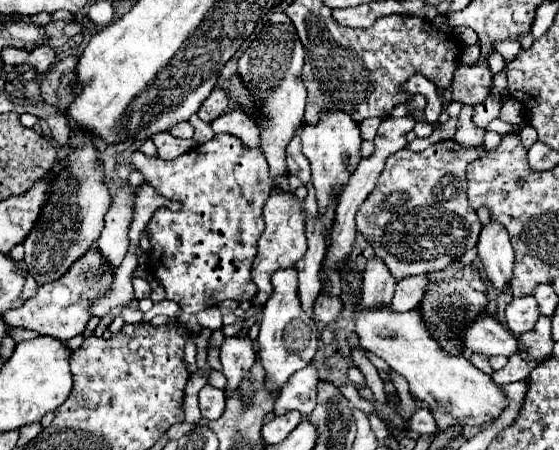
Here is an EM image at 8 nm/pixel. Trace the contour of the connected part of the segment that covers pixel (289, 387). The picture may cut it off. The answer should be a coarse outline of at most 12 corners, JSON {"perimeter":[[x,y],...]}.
{"perimeter":[[298,370],[282,388],[274,414],[310,414],[318,370]]}

